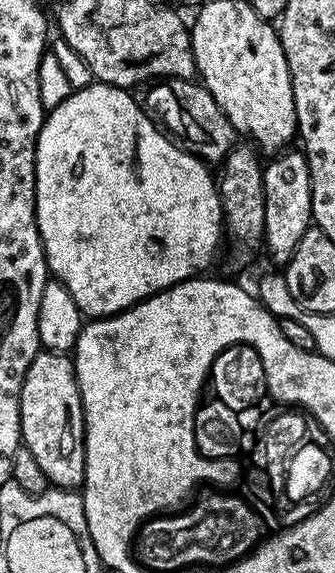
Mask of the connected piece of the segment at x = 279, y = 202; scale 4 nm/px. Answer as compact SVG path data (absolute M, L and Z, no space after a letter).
M286 149L264 164L263 193L265 194L265 238L264 246L269 246L269 255L278 265L288 263L295 253L295 245L303 238L303 233L313 223L311 205L311 177L309 162L305 160L304 150Z

